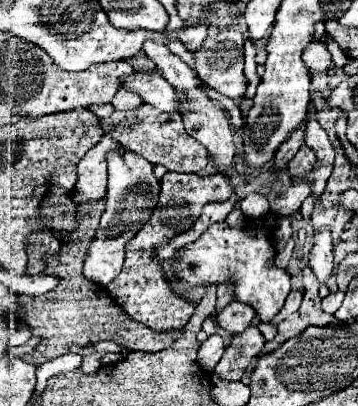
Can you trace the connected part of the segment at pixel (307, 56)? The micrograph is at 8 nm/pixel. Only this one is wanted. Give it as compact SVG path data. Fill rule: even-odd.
M309 42L309 46L303 50L301 60L313 72L323 72L331 66L331 54L323 42Z

